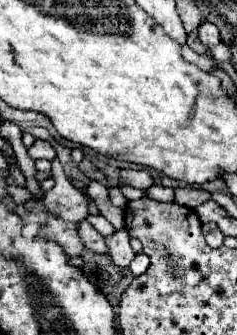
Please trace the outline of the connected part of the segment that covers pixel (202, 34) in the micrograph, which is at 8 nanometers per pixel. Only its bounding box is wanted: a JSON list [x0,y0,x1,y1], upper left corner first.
[198,22,220,48]

